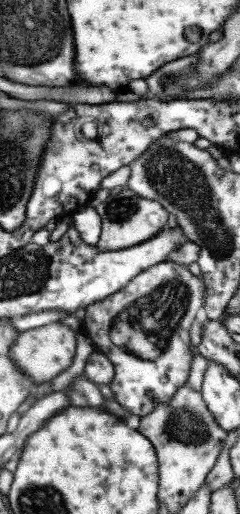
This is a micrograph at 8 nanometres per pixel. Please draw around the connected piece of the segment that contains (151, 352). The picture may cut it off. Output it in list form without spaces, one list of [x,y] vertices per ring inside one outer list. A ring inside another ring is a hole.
[[[165,261],[135,277],[127,289],[121,289],[121,293],[115,293],[105,301],[97,301],[89,309],[85,309],[85,327],[89,339],[95,343],[95,351],[105,353],[117,369],[117,375],[109,385],[115,401],[131,415],[137,415],[141,419],[153,415],[157,405],[167,405],[177,395],[177,391],[181,391],[181,387],[189,385],[187,379],[191,377],[195,365],[191,329],[195,321],[203,317],[203,307],[209,297],[207,289],[209,285],[205,283],[205,279],[193,275],[187,265]]]

